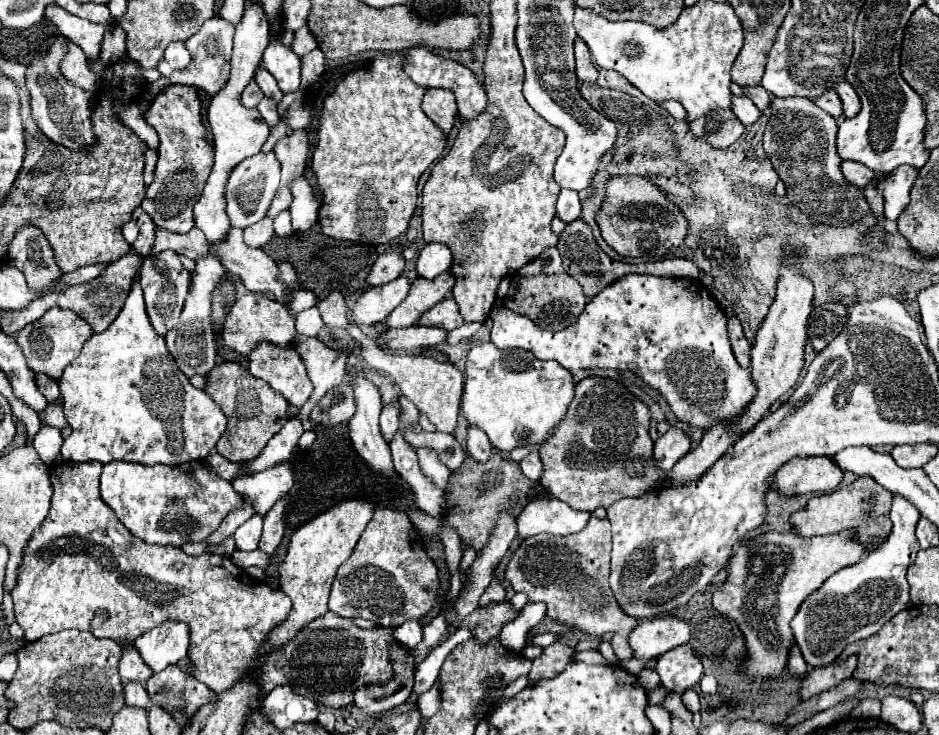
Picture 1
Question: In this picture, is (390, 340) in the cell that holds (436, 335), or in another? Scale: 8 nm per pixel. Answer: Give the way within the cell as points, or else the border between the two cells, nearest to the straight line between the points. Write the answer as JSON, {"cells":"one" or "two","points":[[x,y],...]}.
{"cells":"one","points":[[413,340]]}

